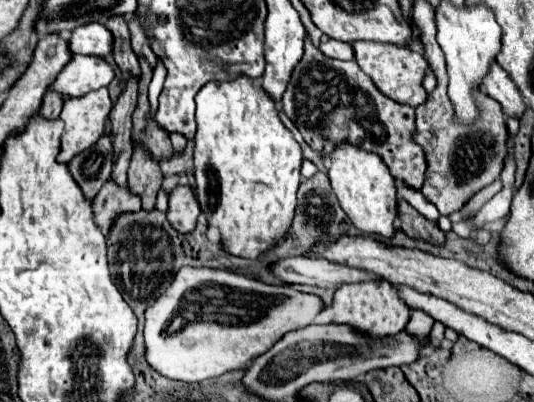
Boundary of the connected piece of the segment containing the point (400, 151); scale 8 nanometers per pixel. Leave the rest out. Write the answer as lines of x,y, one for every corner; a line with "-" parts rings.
307,38
305,54
297,70
293,70
293,78
285,90
283,112
299,128
303,140
323,158
329,158
341,142
349,142
377,154
393,178
399,178
413,190
421,190
425,180
425,156
421,146
413,144
409,138
415,110
381,94
355,60
339,62
325,58

